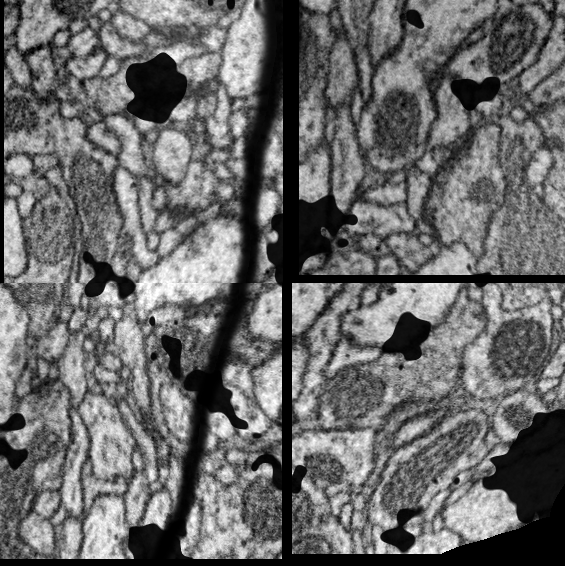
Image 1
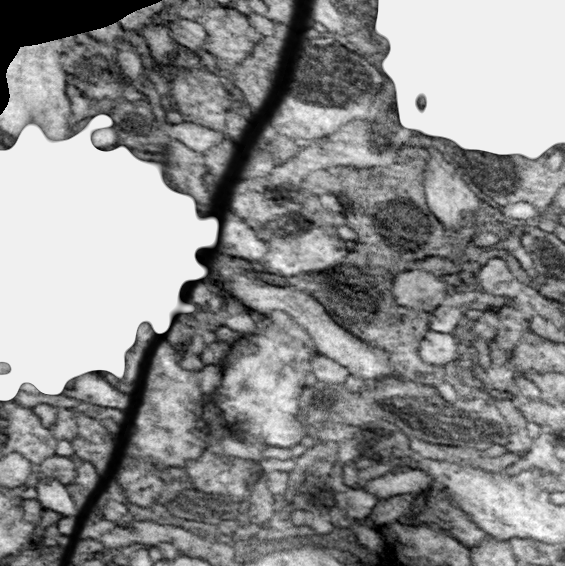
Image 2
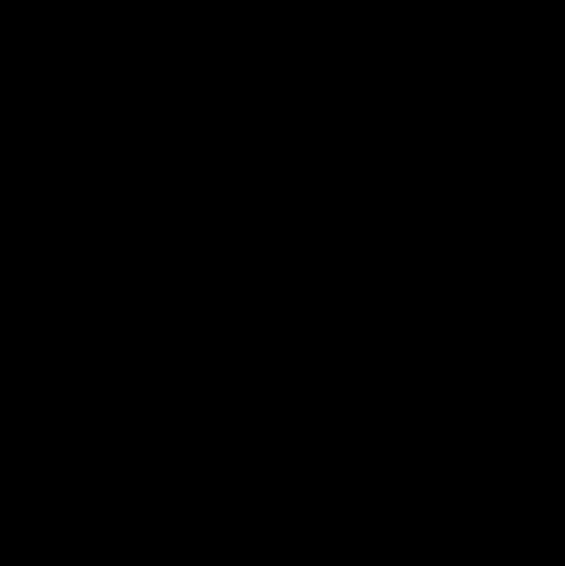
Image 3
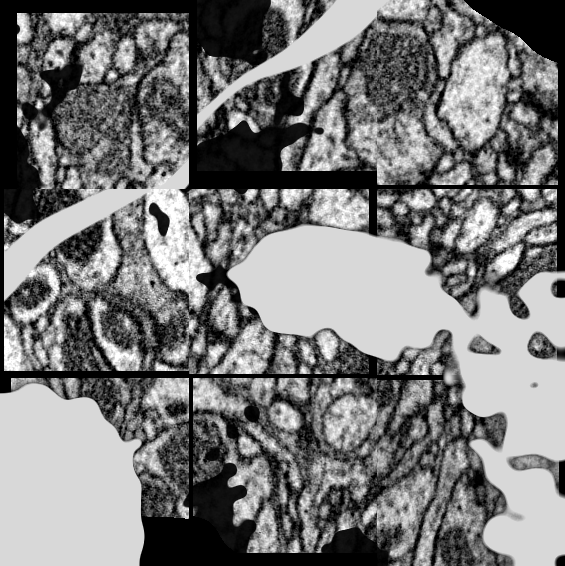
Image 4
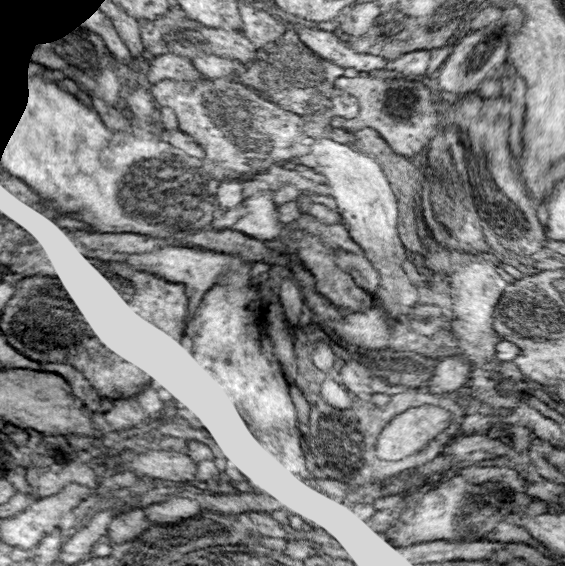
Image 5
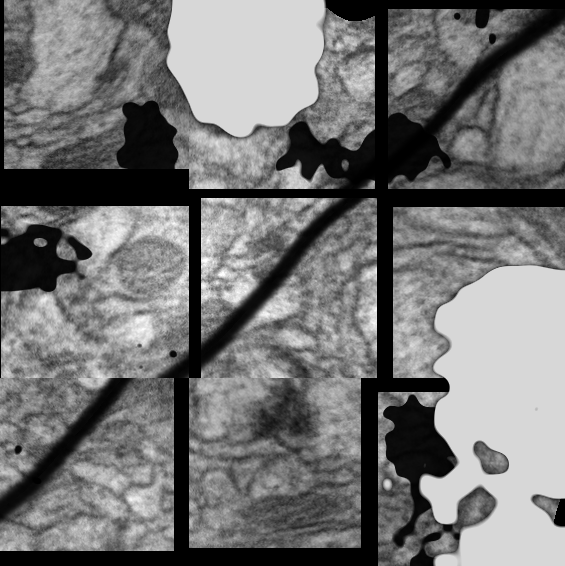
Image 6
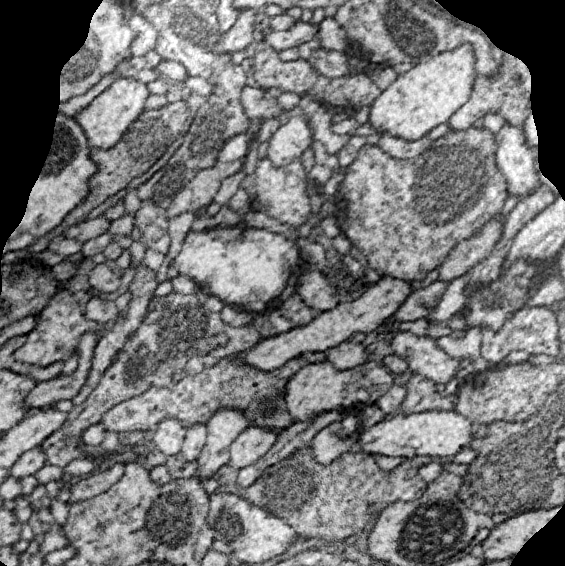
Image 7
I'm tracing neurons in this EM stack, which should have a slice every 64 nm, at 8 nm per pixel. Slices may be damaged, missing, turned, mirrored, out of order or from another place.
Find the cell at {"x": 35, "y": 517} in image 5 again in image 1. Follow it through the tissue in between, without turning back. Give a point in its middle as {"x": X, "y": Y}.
{"x": 80, "y": 44}

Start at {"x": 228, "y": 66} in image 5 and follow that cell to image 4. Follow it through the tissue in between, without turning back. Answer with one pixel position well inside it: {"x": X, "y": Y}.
{"x": 125, "y": 59}

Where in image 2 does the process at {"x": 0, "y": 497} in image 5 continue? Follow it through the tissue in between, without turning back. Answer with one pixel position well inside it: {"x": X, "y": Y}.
{"x": 63, "y": 469}

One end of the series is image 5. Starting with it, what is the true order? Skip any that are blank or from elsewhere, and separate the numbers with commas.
5, 4, 1, 7, 6, 2

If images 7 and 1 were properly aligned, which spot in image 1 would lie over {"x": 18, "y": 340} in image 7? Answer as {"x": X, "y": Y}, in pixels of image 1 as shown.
{"x": 88, "y": 459}

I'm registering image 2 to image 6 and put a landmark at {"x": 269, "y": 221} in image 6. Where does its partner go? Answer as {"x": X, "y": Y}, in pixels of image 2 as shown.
{"x": 289, "y": 173}

